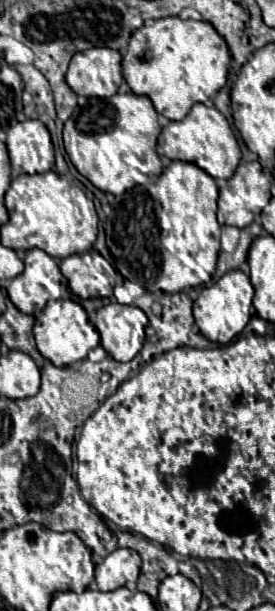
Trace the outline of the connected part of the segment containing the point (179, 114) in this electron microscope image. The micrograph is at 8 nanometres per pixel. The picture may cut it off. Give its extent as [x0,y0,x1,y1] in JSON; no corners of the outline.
[123,16,231,120]

